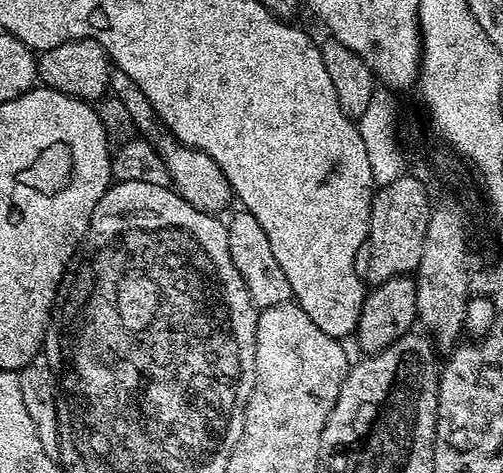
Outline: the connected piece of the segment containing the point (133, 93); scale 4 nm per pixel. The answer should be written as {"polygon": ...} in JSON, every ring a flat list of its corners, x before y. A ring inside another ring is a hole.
{"polygon":[[117,68,111,69,110,90,113,97,119,98,124,104,124,108,128,108,128,116,132,116,135,131,139,135,153,140,155,149,158,150,159,156,162,157,168,168,170,186,174,193,180,195,188,204,192,204,192,208,202,210,205,214,221,215,223,213,221,210,229,202,233,203,235,196,234,189,230,187,224,172,220,172,216,162,204,152,178,142,174,139,174,135,169,132,162,132,159,138,156,137,158,130,160,131,158,115,155,114,152,104,148,104,144,92,140,92,140,88,136,88,136,80,132,80,128,76,128,72]]}

